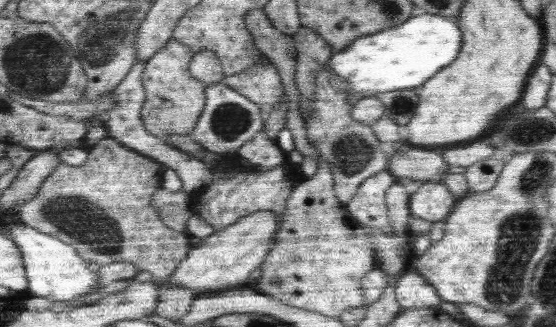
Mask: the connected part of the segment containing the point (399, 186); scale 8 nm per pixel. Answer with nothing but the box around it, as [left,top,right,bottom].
[385,179,421,233]

